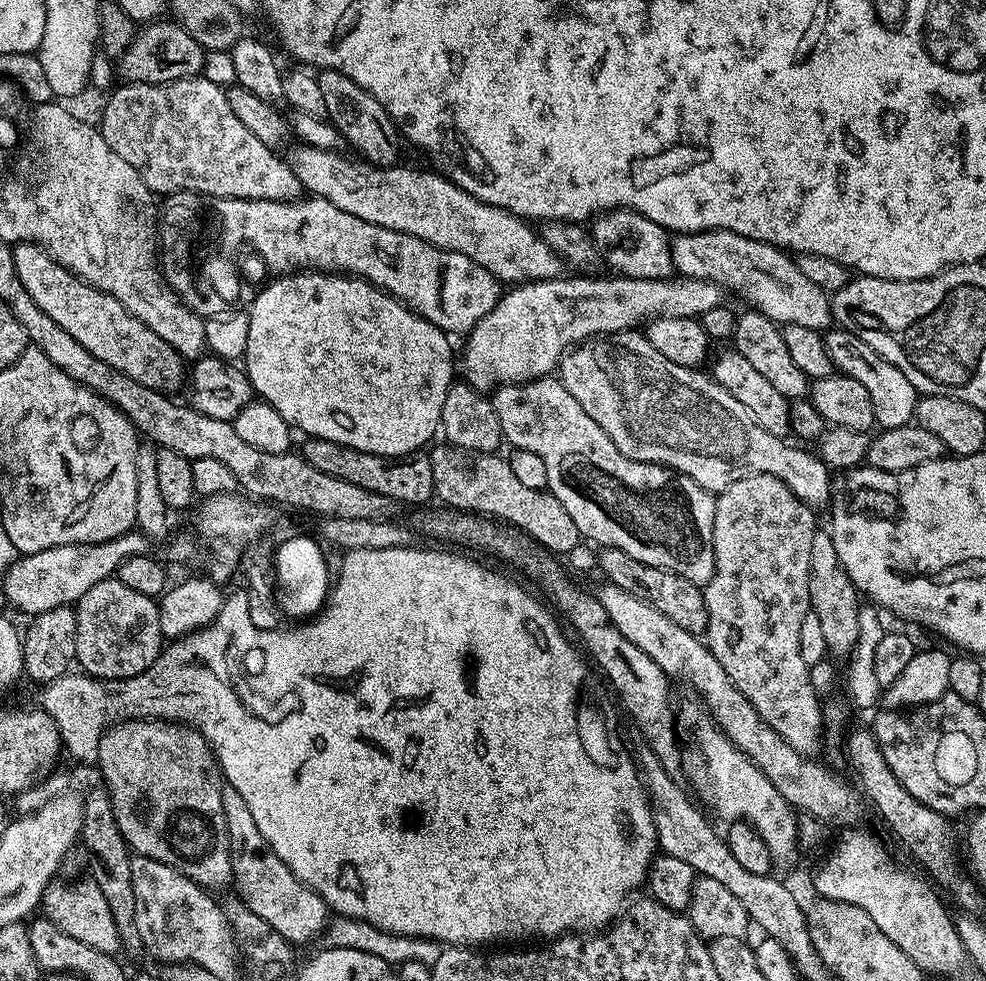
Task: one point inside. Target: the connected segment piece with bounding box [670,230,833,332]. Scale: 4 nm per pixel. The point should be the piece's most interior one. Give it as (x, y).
(768, 277)

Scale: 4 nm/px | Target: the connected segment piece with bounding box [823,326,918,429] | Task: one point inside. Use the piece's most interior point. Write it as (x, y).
(894, 397)

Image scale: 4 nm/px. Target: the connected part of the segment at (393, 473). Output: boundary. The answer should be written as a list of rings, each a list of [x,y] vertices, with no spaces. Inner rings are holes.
[[[307,437],[303,442],[300,455],[324,474],[334,474],[334,478],[354,482],[354,486],[362,486],[362,490],[374,490],[374,494],[382,494],[401,505],[424,504],[433,499],[434,472],[432,458],[427,451],[412,452],[409,456],[379,456],[328,439]]]

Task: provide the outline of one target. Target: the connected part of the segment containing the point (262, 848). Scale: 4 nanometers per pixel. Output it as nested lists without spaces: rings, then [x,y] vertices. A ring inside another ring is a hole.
[[[230,786],[222,787],[222,814],[226,814],[230,866],[232,867],[234,888],[240,891],[237,892],[239,899],[243,900],[245,906],[250,910],[254,910],[254,914],[258,914],[258,918],[262,918],[262,922],[274,926],[274,930],[278,930],[278,934],[282,934],[282,938],[286,938],[288,943],[293,946],[308,944],[319,932],[321,935],[330,923],[330,909],[327,902],[310,886],[302,883],[290,870],[290,866],[286,866],[286,862],[282,862],[282,858],[278,858],[278,854],[274,854],[274,850],[266,842],[266,838],[262,838],[262,830],[258,830],[254,818],[250,818],[250,809],[246,807],[246,801],[242,798],[242,794],[238,794],[238,790],[234,790]]]

